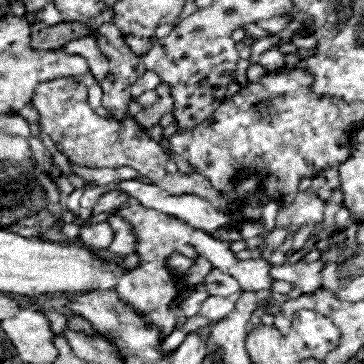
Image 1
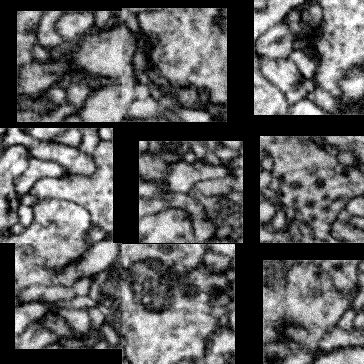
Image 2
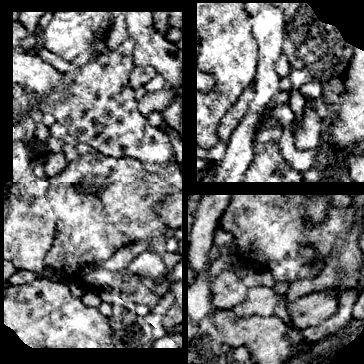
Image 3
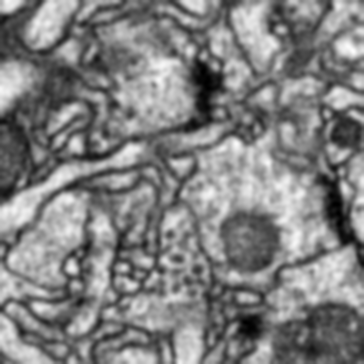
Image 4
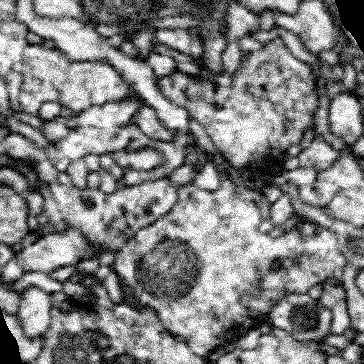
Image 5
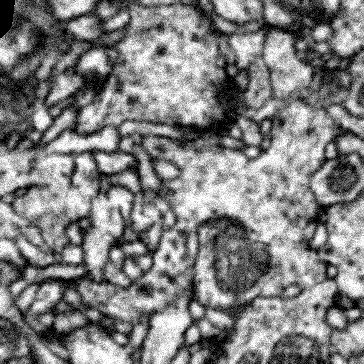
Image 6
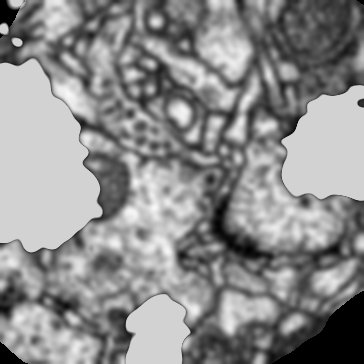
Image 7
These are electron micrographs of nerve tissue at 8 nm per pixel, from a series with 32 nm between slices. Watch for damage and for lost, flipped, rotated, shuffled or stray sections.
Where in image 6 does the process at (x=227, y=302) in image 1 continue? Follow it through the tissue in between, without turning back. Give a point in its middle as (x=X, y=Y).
(x=246, y=44)

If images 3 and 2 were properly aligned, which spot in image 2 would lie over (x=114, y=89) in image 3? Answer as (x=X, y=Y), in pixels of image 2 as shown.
(x=333, y=193)

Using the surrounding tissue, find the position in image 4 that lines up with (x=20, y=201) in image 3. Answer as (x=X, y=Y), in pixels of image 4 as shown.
(x=308, y=303)

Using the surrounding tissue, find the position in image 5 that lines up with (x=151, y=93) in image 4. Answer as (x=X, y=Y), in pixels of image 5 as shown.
(x=239, y=116)

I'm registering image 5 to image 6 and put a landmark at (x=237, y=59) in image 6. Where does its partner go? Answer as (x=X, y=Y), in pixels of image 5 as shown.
(x=305, y=150)

